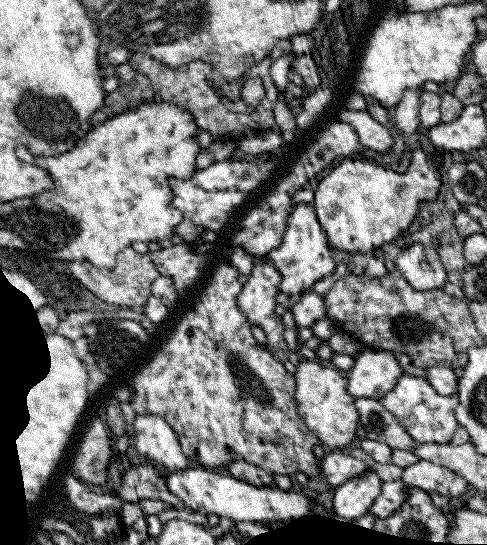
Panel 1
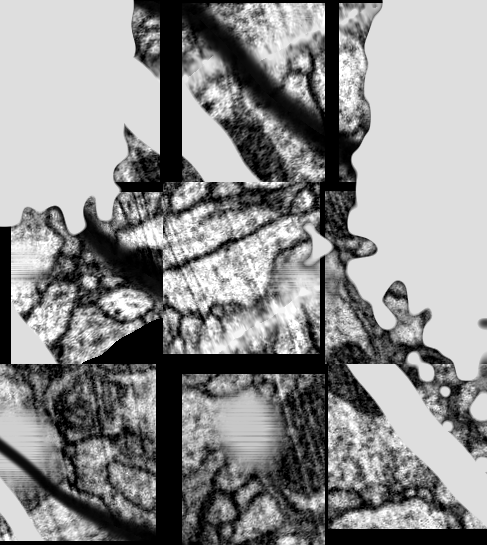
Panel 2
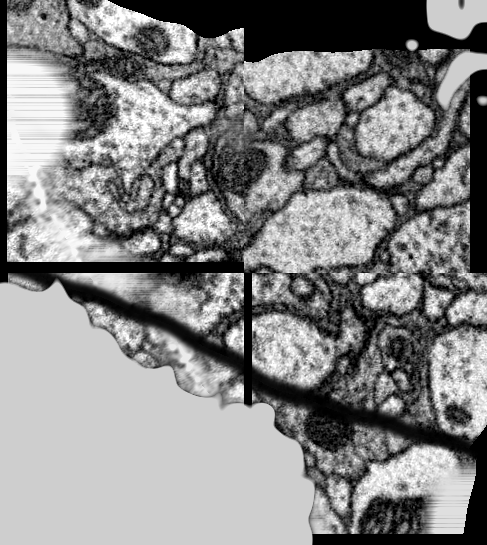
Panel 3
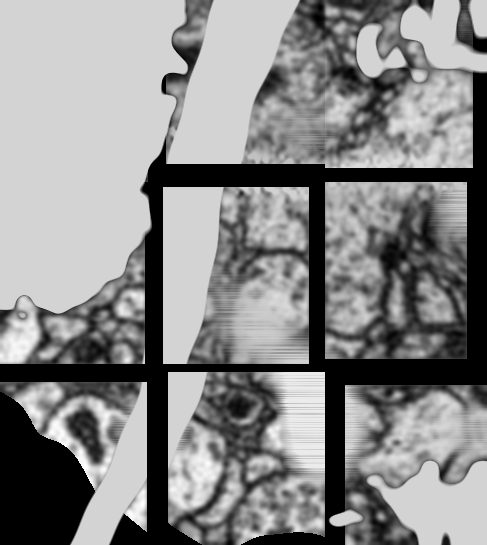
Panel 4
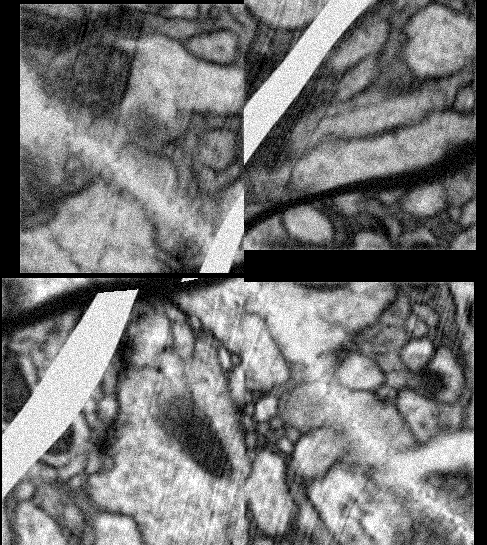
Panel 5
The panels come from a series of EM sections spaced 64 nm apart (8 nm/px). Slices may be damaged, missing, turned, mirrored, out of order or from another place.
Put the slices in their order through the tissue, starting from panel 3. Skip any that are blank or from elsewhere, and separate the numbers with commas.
3, 1, 4, 5, 2

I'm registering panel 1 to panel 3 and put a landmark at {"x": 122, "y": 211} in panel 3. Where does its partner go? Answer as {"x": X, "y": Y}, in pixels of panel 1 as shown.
{"x": 226, "y": 112}

